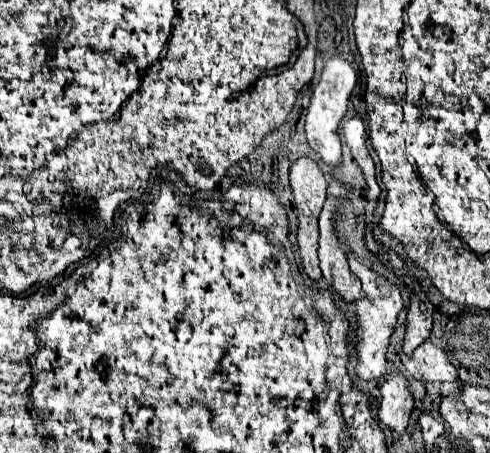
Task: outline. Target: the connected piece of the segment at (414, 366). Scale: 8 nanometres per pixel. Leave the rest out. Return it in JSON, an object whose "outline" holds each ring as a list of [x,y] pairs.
{"outline":[[[429,340],[423,342],[411,356],[401,354],[401,362],[413,378],[422,382],[430,382],[430,379],[453,382],[457,379],[457,369],[445,350]]]}

